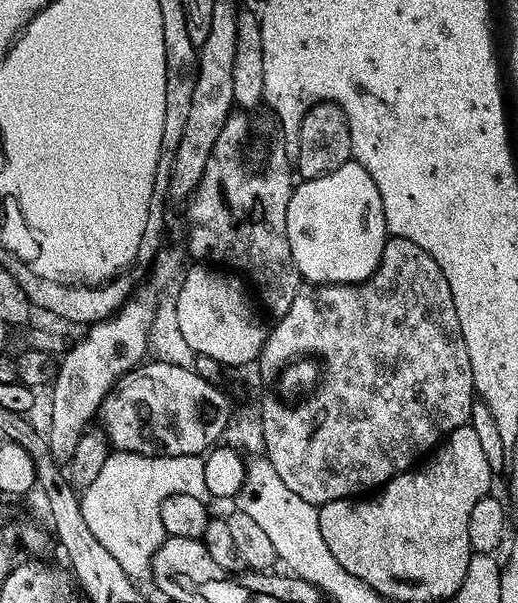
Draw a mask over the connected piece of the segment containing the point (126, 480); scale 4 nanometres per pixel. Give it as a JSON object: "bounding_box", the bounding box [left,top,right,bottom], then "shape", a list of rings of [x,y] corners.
{"bounding_box":[81,451,209,581],"shape":[[[114,451],[104,461],[96,481],[81,492],[82,512],[92,537],[120,561],[120,569],[135,581],[150,579],[150,566],[156,549],[168,538],[160,519],[162,502],[176,493],[192,493],[205,500],[209,491],[204,483],[205,461],[202,455],[137,455]]]}

